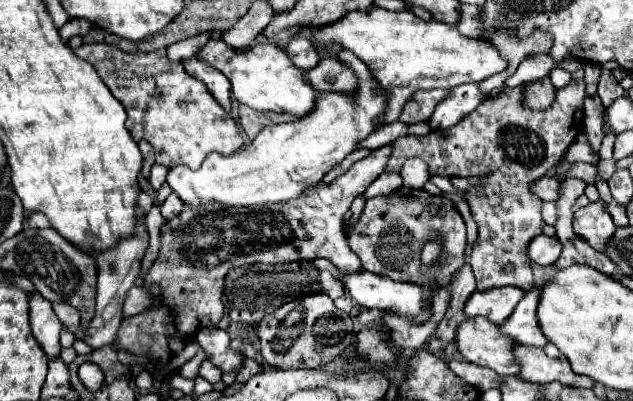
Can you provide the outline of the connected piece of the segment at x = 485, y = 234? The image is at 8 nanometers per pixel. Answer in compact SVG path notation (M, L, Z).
M570 81L566 87L556 89L554 103L542 111L532 111L523 102L524 85L514 89L500 89L496 97L488 97L482 101L472 113L462 117L454 127L438 129L428 133L426 137L400 137L394 141L394 153L388 161L388 171L400 171L402 163L410 157L420 157L428 163L432 175L446 177L480 177L482 181L476 187L468 187L464 199L470 205L472 217L478 225L478 239L470 251L470 267L476 277L476 291L488 291L494 287L516 285L520 289L532 289L532 269L526 257L526 247L530 239L542 235L544 219L542 219L542 199L530 191L530 185L542 179L564 155L574 137L582 129L582 103L584 103L584 81Z

